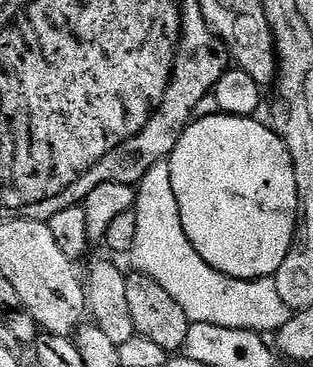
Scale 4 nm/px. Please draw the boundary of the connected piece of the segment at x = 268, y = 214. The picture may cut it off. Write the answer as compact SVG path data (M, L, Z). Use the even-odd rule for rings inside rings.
M218 112L212 116L198 116L190 121L167 158L183 231L187 231L191 247L195 247L205 262L215 267L215 271L248 281L273 277L279 267L283 267L283 259L287 259L297 230L297 188L293 160L280 135L266 122L264 125L257 121L256 116L232 117Z

